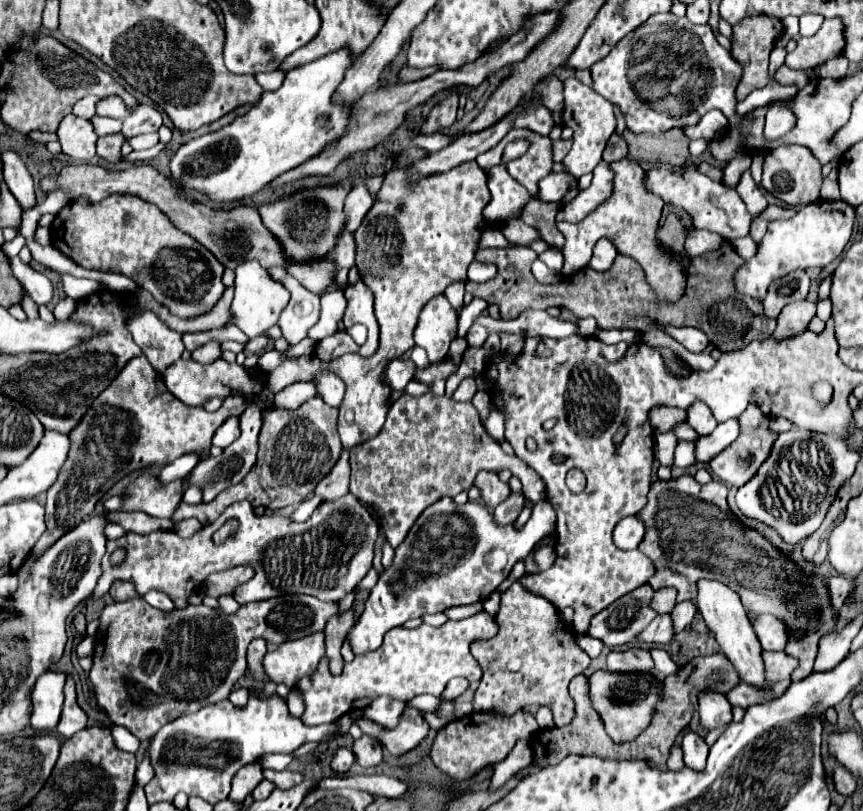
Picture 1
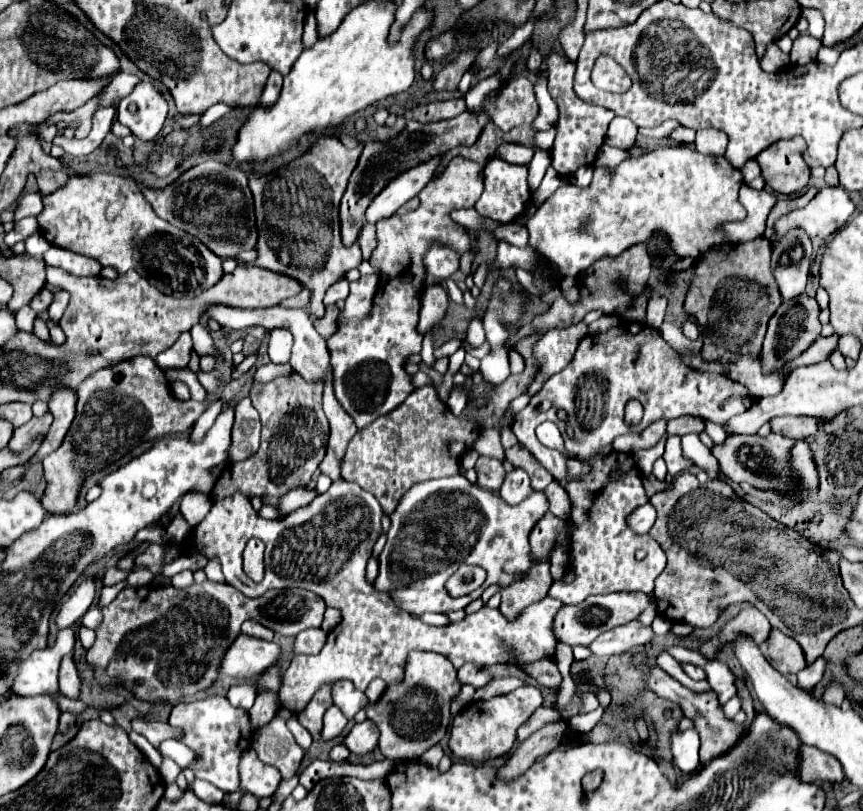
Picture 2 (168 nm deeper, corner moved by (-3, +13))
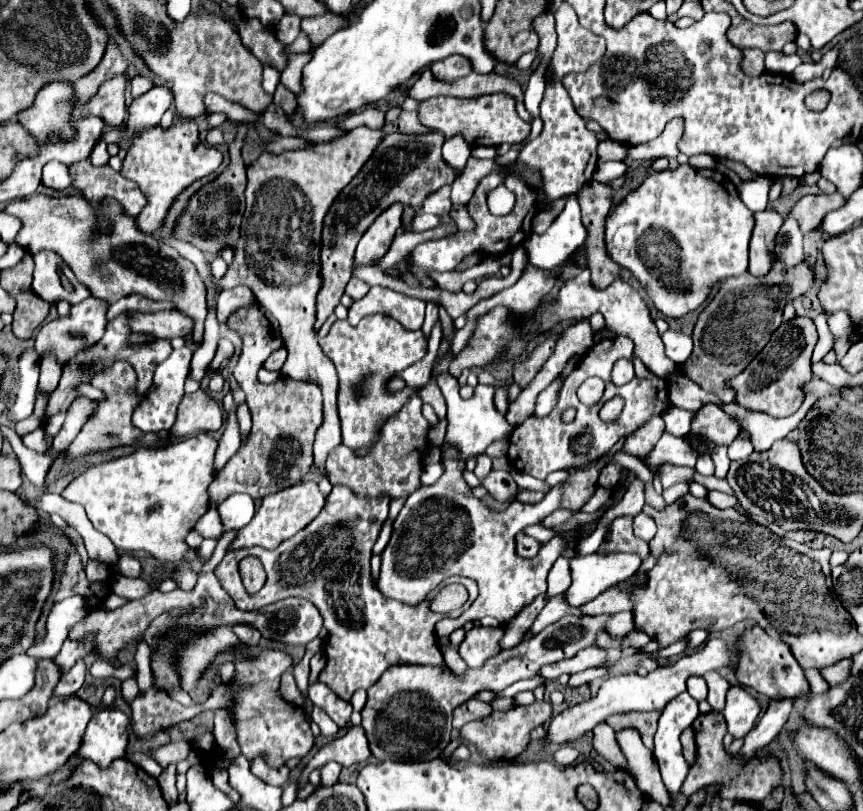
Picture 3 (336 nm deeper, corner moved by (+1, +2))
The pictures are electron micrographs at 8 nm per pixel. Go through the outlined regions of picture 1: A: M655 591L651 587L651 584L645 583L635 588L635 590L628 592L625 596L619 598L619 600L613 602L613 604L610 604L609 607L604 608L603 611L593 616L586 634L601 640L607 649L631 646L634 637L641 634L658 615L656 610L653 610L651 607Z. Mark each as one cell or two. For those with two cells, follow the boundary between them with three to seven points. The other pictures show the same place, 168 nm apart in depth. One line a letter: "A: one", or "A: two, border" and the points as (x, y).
A: one

